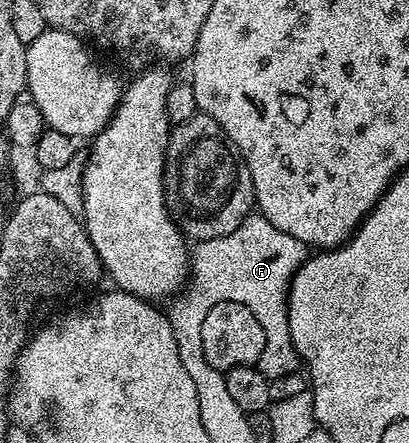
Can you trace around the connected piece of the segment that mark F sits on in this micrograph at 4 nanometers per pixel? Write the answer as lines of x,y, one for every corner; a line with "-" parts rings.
251,212
236,232
198,242
195,247
190,255
188,281
181,293
169,303
168,309
170,327
180,352
180,364
186,362
186,346
202,346
200,324
204,324
209,309
217,303
234,302
244,304
264,331
264,352
256,363
259,372
270,382
280,376
297,373
301,358
291,342
287,302
294,274
306,263
308,248
296,240
296,236
280,232
276,224
257,212

